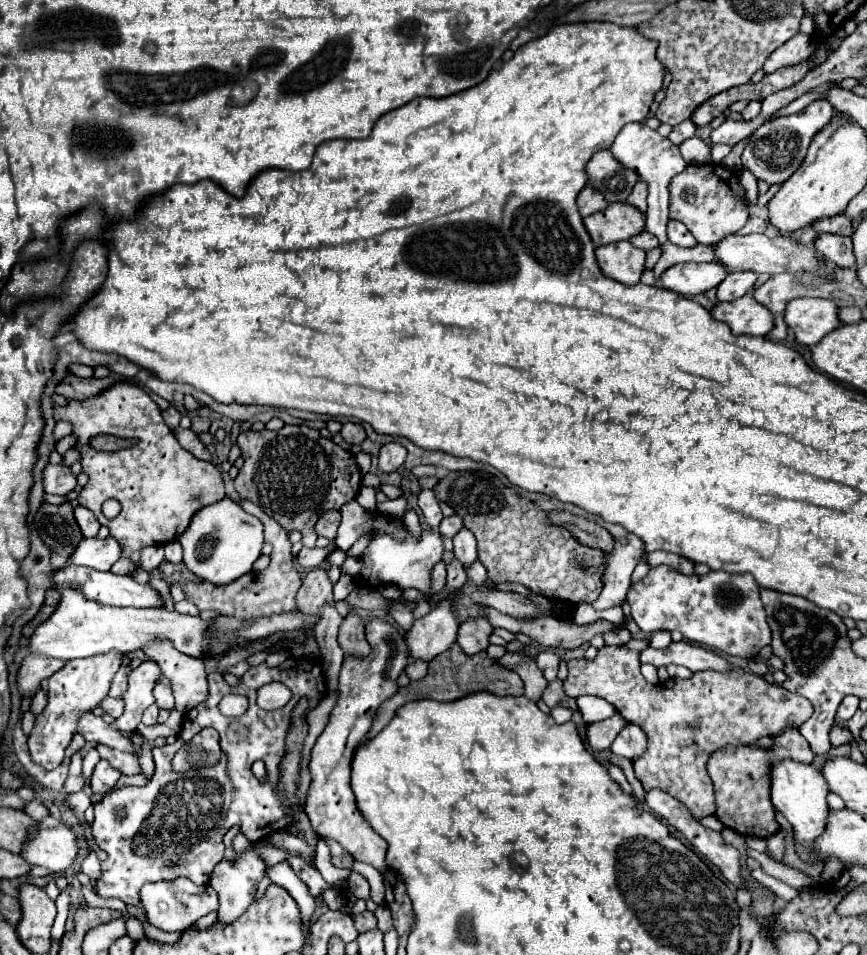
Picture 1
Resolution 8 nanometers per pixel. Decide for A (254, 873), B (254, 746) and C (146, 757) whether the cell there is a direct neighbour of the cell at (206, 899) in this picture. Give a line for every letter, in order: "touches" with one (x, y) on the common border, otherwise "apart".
A: touches (216, 894)
B: touches (169, 880)
C: apart

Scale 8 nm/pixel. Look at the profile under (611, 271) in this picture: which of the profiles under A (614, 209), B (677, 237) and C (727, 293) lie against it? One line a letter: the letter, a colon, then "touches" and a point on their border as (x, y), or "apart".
A: touches (612, 242)
B: apart
C: apart

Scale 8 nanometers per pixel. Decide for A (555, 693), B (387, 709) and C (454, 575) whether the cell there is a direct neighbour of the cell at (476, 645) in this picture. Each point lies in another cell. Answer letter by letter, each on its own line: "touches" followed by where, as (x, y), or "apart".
A: apart
B: touches (467, 654)
C: apart

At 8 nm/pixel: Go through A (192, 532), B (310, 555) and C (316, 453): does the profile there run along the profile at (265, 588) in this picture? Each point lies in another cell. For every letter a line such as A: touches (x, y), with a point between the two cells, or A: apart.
A: touches (254, 516)
B: touches (296, 565)
C: touches (265, 512)

